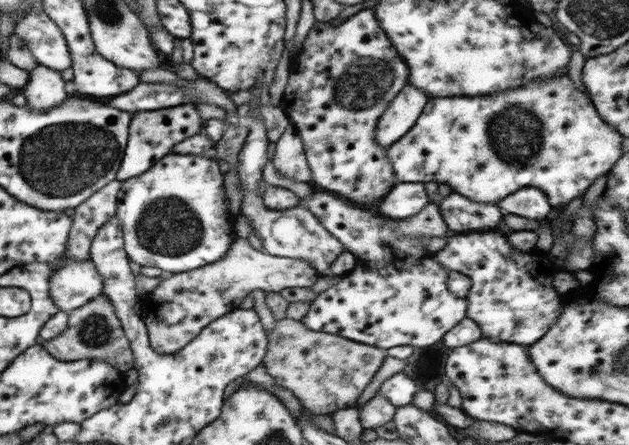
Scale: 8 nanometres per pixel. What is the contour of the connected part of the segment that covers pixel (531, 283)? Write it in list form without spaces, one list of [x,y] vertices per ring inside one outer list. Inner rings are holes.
[[[494,228],[493,230],[486,230],[485,232],[451,234],[446,246],[435,253],[435,260],[446,269],[463,273],[471,279],[471,288],[469,289],[468,295],[464,298],[468,300],[467,317],[473,319],[479,325],[481,335],[490,339],[490,341],[508,342],[523,346],[532,345],[533,343],[536,343],[536,341],[538,341],[560,317],[563,306],[563,295],[556,291],[555,285],[553,284],[553,277],[560,271],[560,269],[558,269],[558,267],[551,266],[551,262],[547,254],[540,254],[535,250],[525,252],[524,250],[516,249],[508,239],[508,235],[502,229],[501,231],[499,231],[499,228]]]

